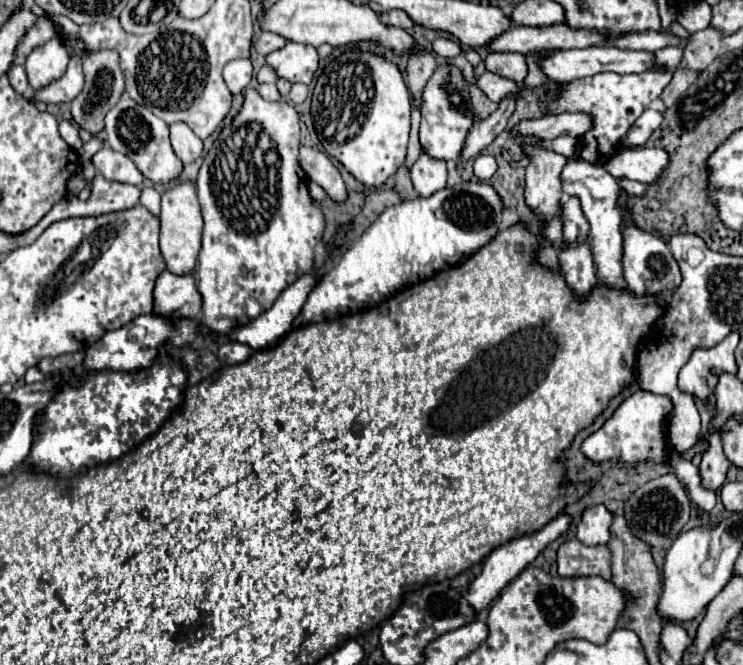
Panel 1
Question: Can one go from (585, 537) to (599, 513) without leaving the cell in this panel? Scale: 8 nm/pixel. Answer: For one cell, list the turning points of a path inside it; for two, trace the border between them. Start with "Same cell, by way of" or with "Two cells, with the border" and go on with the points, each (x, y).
Same cell, by way of (597, 526)

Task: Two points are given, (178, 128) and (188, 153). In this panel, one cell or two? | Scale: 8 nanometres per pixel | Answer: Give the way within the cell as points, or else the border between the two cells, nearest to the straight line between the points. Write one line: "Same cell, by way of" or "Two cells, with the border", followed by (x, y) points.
Same cell, by way of (184, 141)

